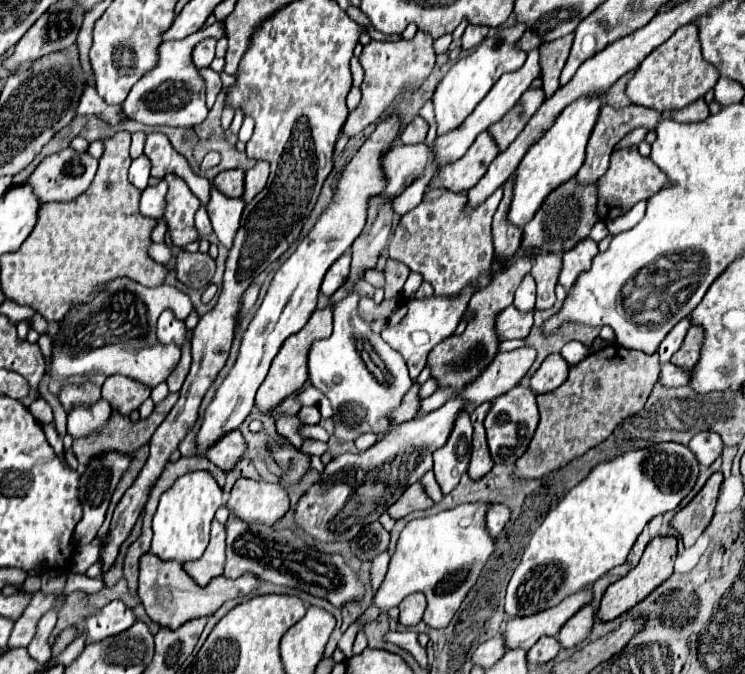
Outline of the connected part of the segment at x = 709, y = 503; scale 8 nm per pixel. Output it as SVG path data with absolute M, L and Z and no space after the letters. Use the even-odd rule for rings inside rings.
M722 471L712 473L706 485L700 489L700 493L684 509L680 509L676 517L672 519L672 525L680 531L680 537L686 547L694 545L696 539L706 529L706 525L710 523L714 515L716 499L718 499L720 483L722 483Z

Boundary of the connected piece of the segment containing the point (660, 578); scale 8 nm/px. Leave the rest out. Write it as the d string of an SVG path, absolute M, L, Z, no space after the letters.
M658 535L658 537L654 537L648 543L648 547L646 547L646 551L644 551L644 555L640 559L640 563L628 575L624 575L622 579L618 579L616 583L612 583L606 589L596 617L604 619L604 621L610 621L616 615L622 615L624 611L628 611L630 607L634 607L636 603L640 603L650 591L654 591L660 583L664 583L672 575L676 553L678 553L678 539L676 537L672 537L672 535L668 535L668 537L660 537Z

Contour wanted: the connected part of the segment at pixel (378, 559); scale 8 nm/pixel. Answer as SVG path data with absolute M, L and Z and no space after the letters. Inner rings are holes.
M384 551L384 553L380 553L380 555L376 555L376 557L372 559L372 587L374 587L374 591L378 589L378 585L382 583L384 575L386 575L388 561L390 561L388 551Z

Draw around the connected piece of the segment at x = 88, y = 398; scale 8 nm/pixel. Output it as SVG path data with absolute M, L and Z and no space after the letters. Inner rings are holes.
M84 383L84 385L64 385L62 393L60 393L60 403L66 411L70 411L72 407L90 407L92 403L100 401L100 387L92 385L92 383Z

